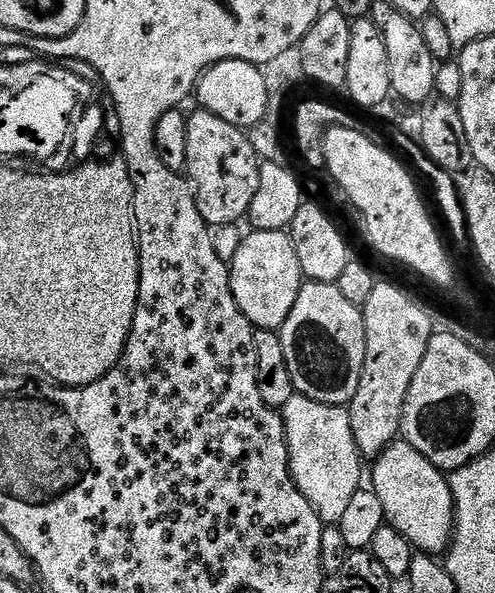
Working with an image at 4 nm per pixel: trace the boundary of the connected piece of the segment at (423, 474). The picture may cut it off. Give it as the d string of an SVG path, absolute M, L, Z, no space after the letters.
M395 441L376 456L373 467L373 483L371 489L379 497L383 505L386 524L394 527L403 537L407 537L409 544L418 552L441 557L449 550L453 541L453 494L449 488L446 472L441 471L423 453L419 453L410 443Z

